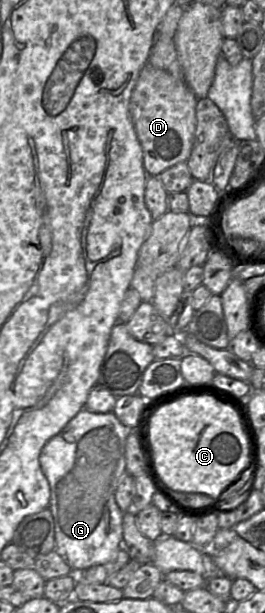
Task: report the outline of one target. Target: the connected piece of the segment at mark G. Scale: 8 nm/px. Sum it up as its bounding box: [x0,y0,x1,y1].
[40,408,130,572]

